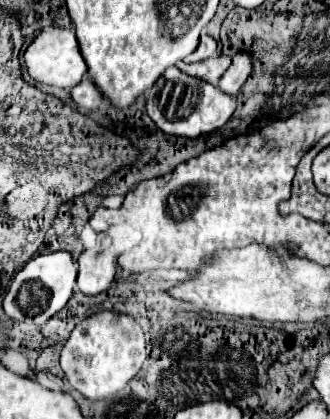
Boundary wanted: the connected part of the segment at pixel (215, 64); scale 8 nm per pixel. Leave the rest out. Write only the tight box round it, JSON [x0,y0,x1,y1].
[176,56,230,84]

